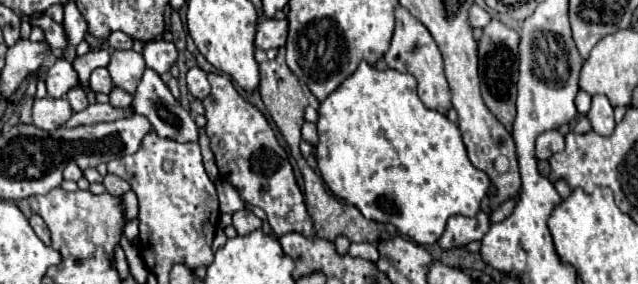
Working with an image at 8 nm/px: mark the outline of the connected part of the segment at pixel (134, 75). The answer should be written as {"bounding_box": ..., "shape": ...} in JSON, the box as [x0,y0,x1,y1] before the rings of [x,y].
{"bounding_box":[107,50,145,94],"shape":[[[115,50],[111,54],[111,62],[107,66],[113,86],[135,94],[135,88],[143,76],[145,70],[145,60],[143,54],[137,54],[135,50]]]}

